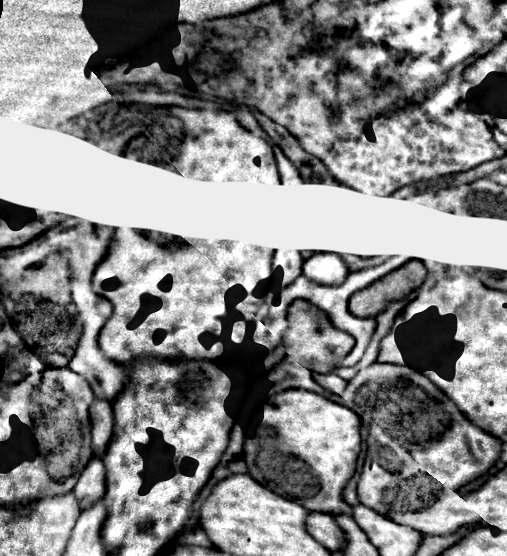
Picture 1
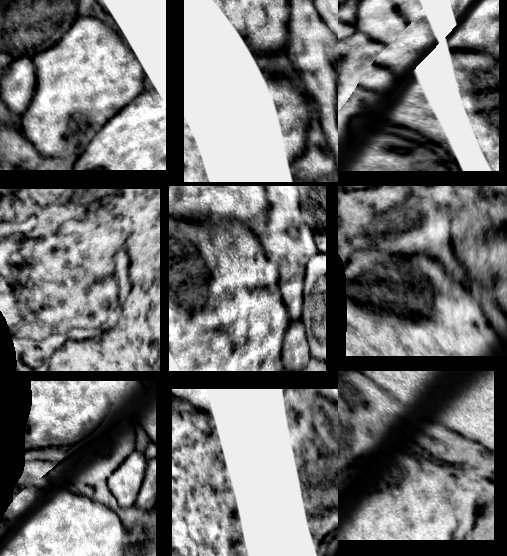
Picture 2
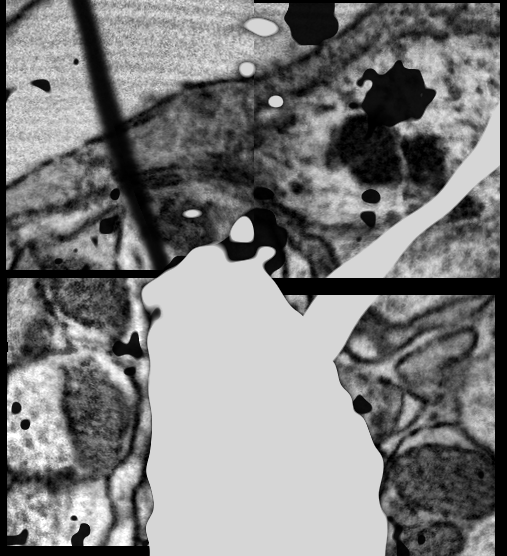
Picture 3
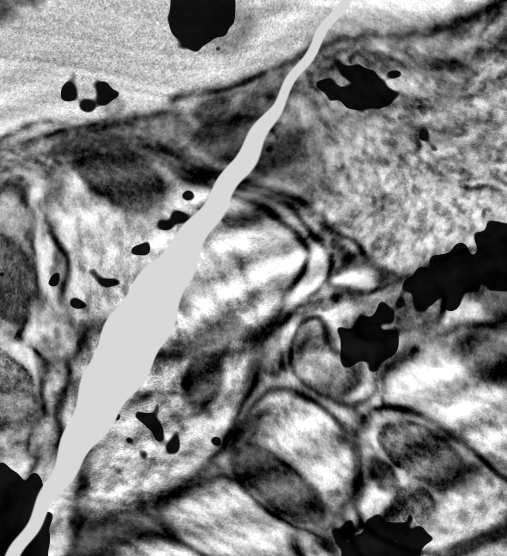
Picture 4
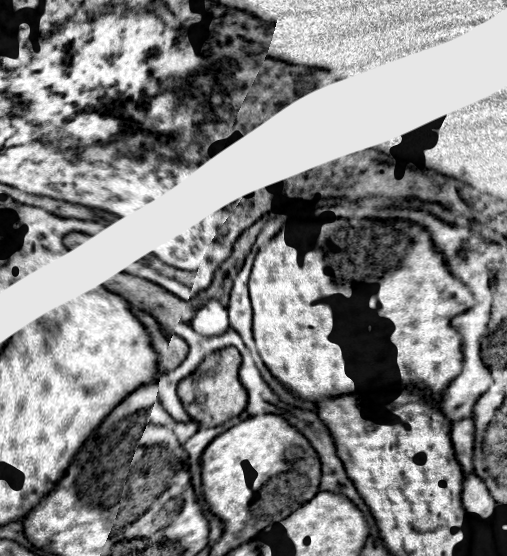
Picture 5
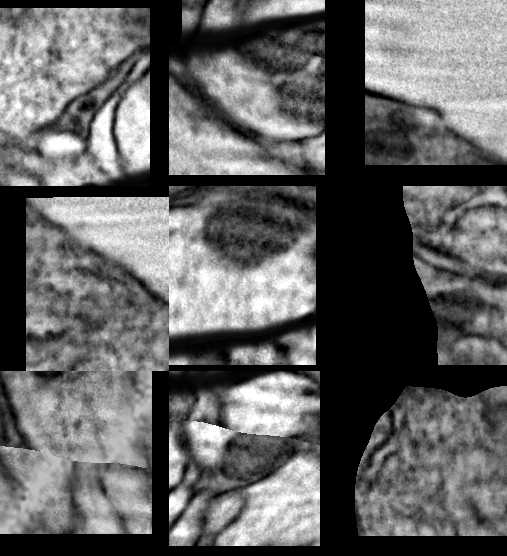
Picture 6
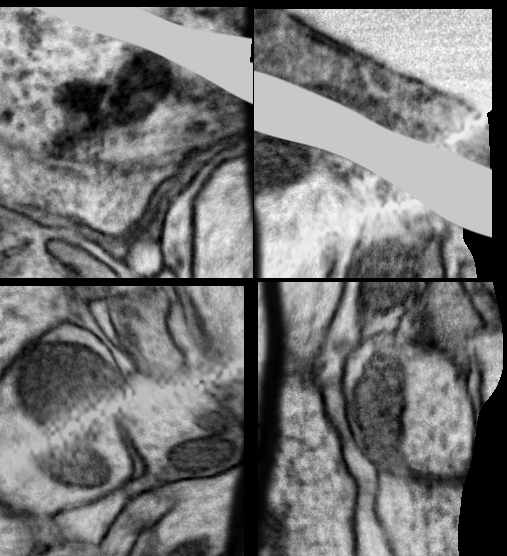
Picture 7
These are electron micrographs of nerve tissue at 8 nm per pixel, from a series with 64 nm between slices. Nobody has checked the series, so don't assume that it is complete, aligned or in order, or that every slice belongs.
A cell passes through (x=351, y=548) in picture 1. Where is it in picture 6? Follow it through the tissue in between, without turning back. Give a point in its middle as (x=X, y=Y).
(x=183, y=536)

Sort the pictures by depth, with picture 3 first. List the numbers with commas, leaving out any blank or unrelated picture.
3, 7, 5, 1, 6, 4, 2

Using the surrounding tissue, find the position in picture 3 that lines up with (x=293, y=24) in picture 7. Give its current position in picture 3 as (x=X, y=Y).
(x=169, y=106)

